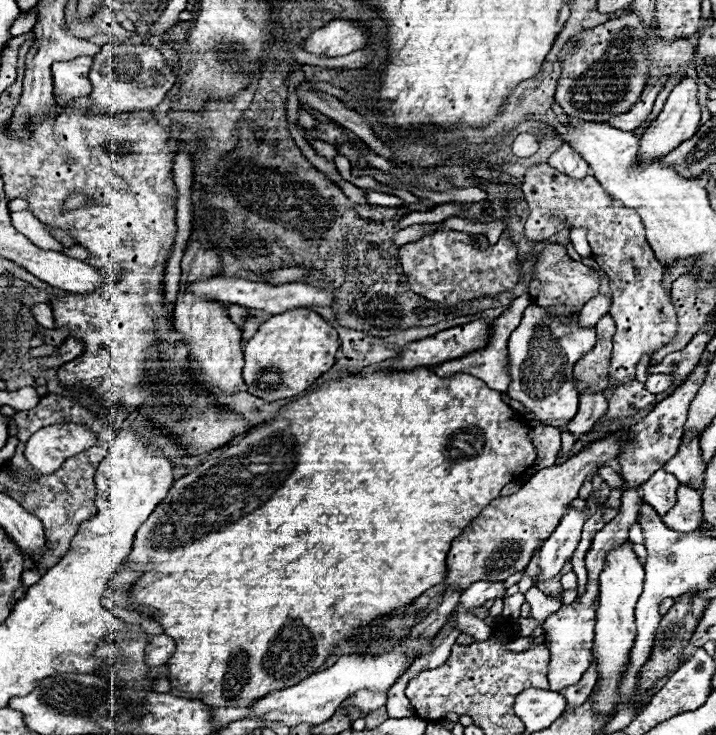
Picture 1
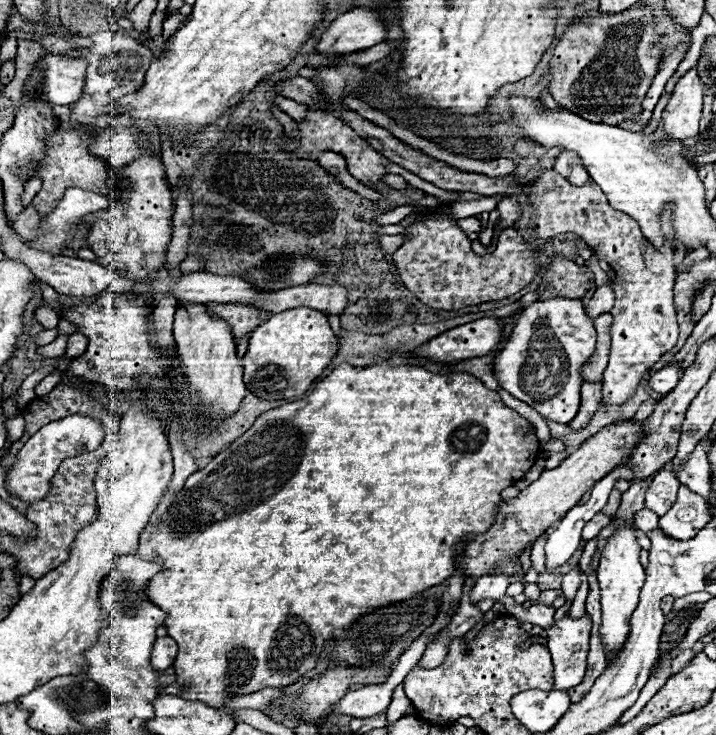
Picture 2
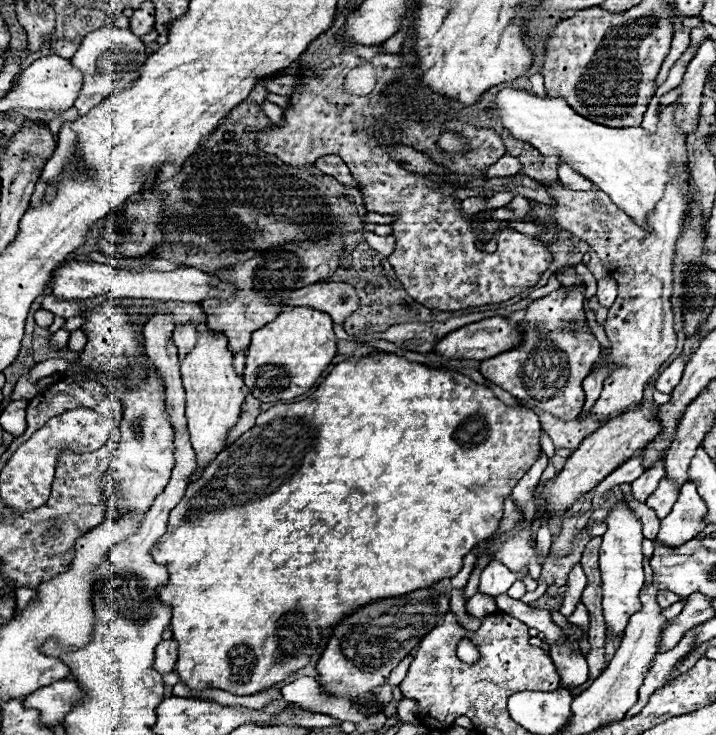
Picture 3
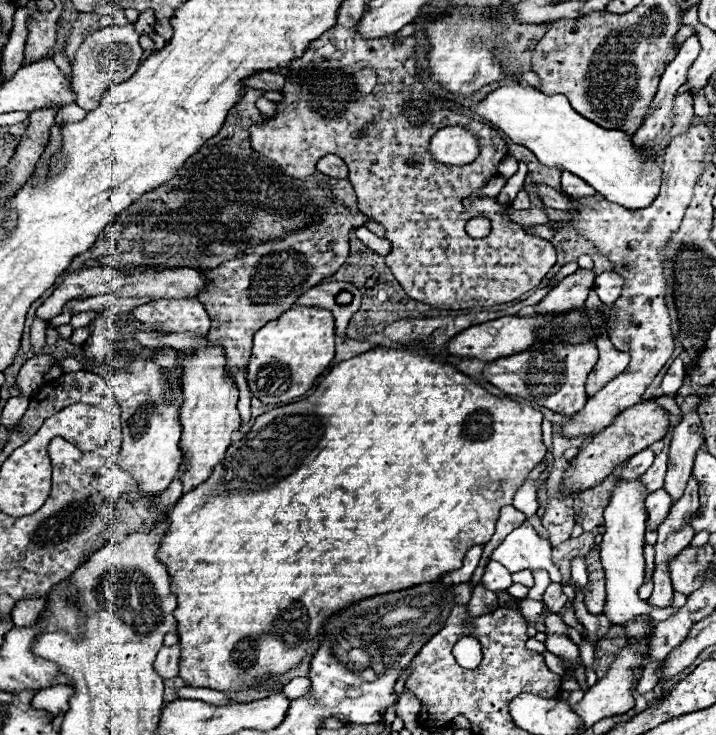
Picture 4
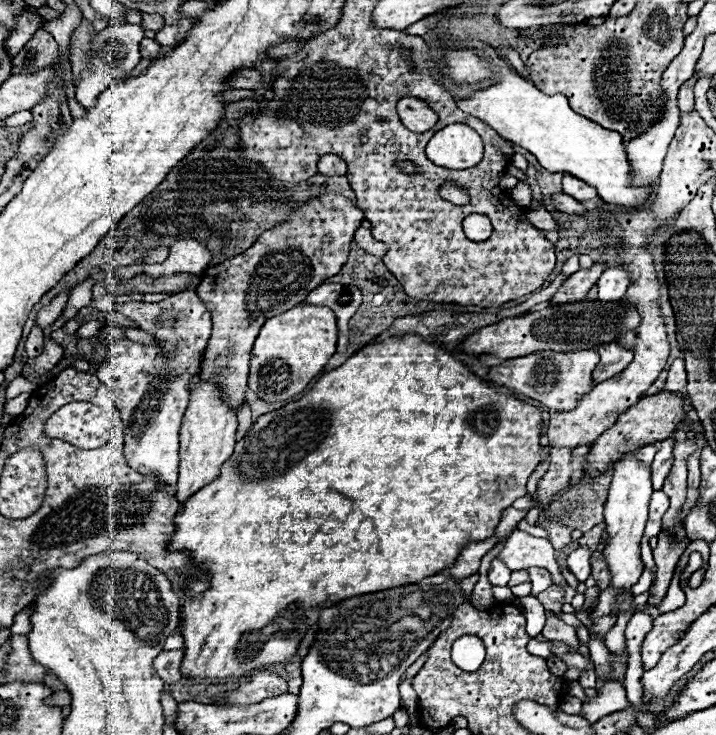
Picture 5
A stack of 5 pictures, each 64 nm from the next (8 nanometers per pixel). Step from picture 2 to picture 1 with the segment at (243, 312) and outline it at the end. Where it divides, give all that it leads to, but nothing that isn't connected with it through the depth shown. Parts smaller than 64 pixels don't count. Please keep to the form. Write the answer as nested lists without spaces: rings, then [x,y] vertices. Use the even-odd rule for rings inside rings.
[[[230,304],[230,306],[226,306],[226,312],[228,312],[230,320],[234,320],[234,324],[238,324],[240,328],[244,328],[246,308],[238,308],[238,304]]]

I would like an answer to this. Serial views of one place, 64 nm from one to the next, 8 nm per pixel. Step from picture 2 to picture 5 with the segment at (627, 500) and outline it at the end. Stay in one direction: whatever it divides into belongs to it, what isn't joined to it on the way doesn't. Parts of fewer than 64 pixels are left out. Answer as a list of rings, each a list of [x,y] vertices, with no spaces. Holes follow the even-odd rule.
[[[674,436],[662,440],[660,450],[656,452],[656,458],[652,462],[652,486],[654,490],[660,490],[666,476],[670,474],[674,464]]]

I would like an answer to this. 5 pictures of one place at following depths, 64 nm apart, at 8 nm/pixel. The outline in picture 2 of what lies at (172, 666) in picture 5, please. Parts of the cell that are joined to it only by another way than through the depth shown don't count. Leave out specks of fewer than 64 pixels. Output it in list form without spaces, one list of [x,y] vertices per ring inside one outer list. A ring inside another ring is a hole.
[[[170,636],[158,638],[154,642],[154,650],[152,650],[152,668],[154,670],[170,668],[176,660],[176,654],[178,654],[178,646]]]

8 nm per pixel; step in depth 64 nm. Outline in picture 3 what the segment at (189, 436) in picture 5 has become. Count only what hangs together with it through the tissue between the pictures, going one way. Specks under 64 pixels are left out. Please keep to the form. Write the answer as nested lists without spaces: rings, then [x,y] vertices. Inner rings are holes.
[[[206,324],[200,326],[176,326],[172,342],[178,348],[178,358],[182,366],[182,382],[186,390],[186,420],[190,432],[190,444],[196,452],[196,470],[188,478],[194,482],[206,466],[224,450],[228,432],[236,426],[240,418],[240,406],[244,402],[244,382],[236,376],[232,368],[232,354],[228,352],[226,336],[208,330]]]

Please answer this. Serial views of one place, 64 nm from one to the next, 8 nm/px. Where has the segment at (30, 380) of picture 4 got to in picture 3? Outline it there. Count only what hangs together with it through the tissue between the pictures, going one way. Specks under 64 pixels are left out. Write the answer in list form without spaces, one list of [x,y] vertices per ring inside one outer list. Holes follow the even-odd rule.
[[[26,370],[20,380],[16,382],[14,386],[14,392],[11,394],[12,400],[20,400],[20,398],[26,398],[26,400],[32,400],[34,396],[38,394],[38,382],[30,382],[30,370]]]

